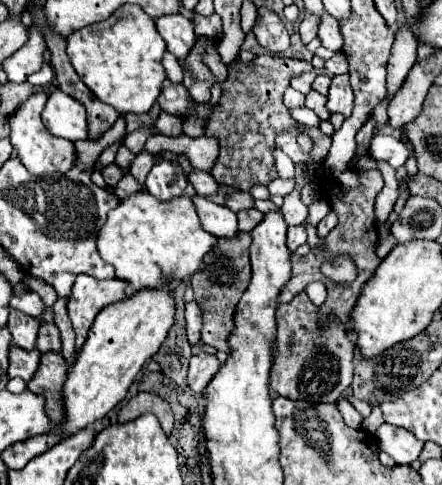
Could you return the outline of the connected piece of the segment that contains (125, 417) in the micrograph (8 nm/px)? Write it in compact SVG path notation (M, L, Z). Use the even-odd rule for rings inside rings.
M138 393L136 397L132 397L118 413L118 421L120 423L128 423L140 415L152 413L158 417L162 429L166 435L170 435L172 427L174 427L174 415L170 411L170 405L166 399L162 399L156 393Z

